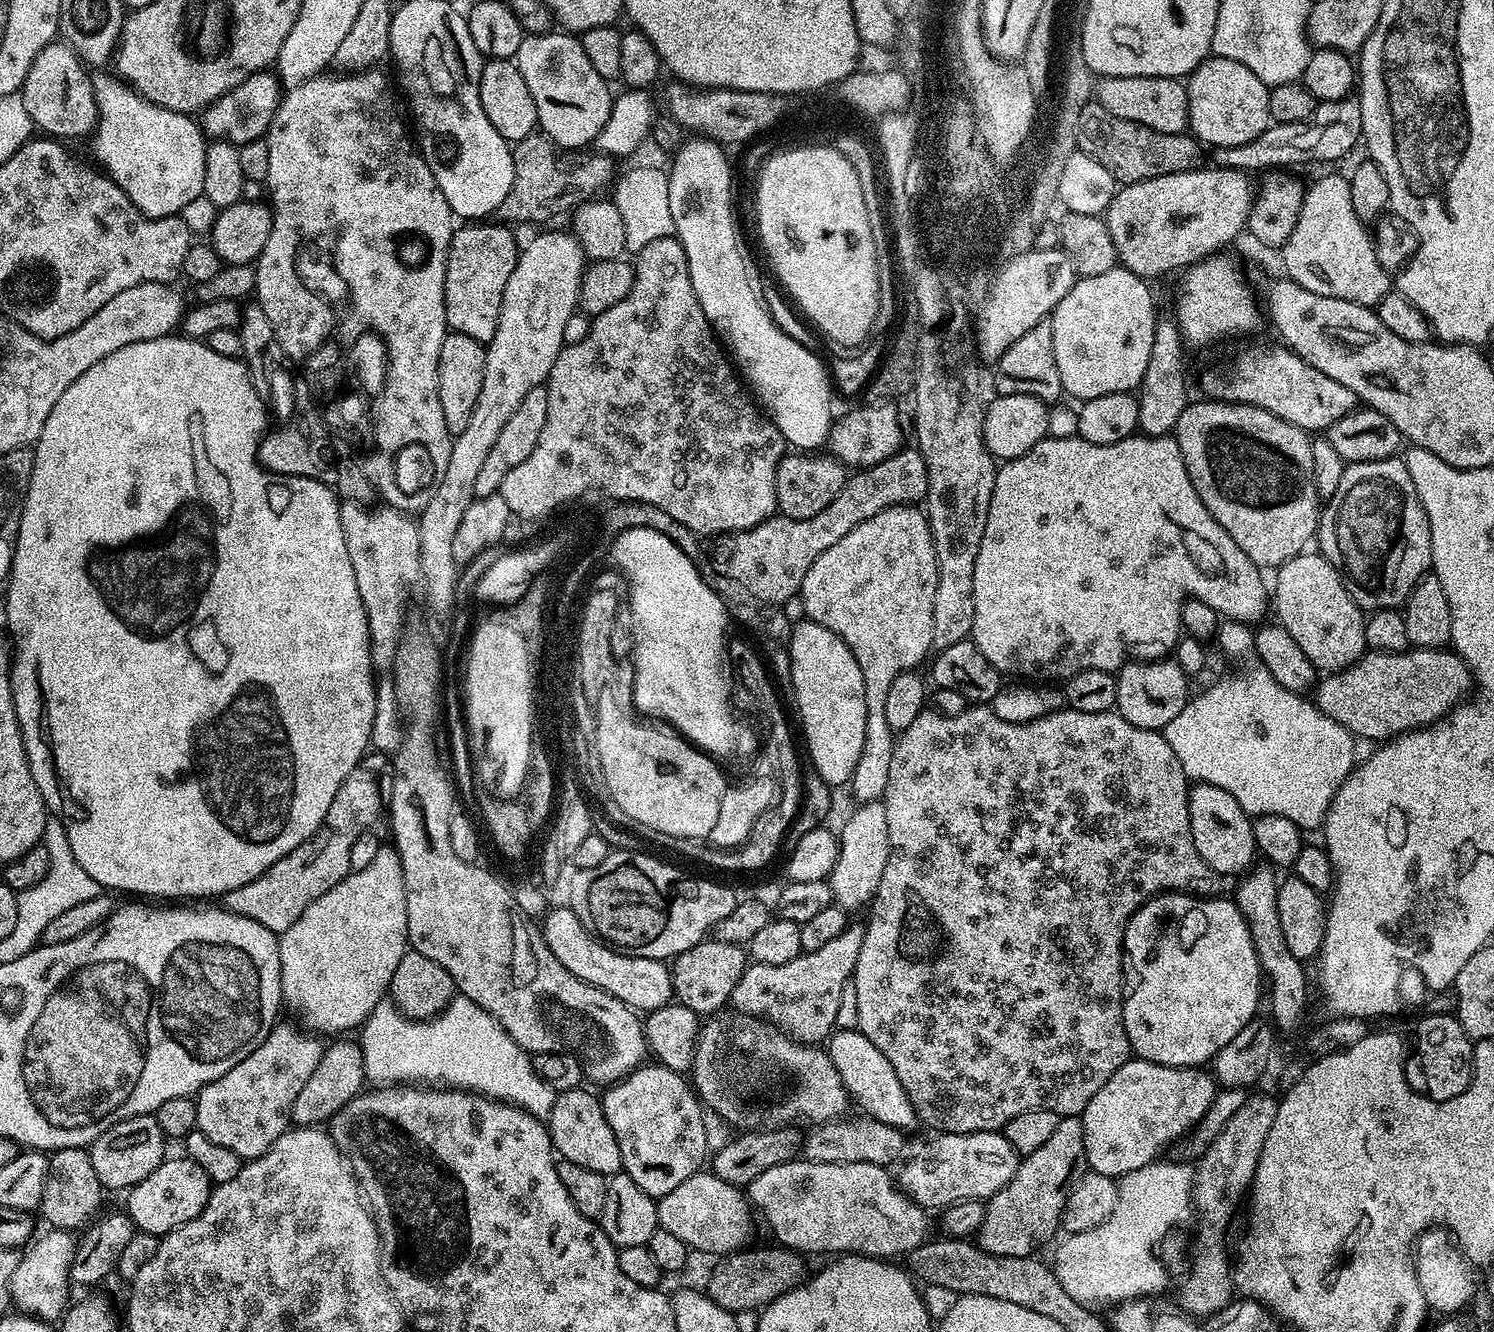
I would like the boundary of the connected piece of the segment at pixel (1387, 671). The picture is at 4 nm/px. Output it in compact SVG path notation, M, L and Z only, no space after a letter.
M1413 648L1407 652L1373 652L1365 651L1360 659L1341 672L1327 673L1315 685L1314 703L1334 722L1338 722L1353 737L1375 742L1387 742L1393 736L1412 732L1415 728L1424 728L1436 720L1448 715L1457 704L1469 695L1474 681L1468 665L1455 651L1442 648Z

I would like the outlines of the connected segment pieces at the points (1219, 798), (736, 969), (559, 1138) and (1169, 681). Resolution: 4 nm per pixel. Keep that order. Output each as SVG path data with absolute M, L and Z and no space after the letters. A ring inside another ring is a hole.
M1196 782L1188 789L1188 809L1194 846L1198 846L1198 854L1202 854L1202 862L1206 862L1210 870L1222 878L1236 878L1257 863L1258 849L1252 833L1252 820L1242 806L1238 806L1234 794L1213 784Z
M715 938L706 939L671 961L673 997L697 1014L719 1013L723 1009L720 1007L731 1001L734 986L738 986L738 980L749 963L749 957L741 945Z
M579 1086L557 1095L552 1113L546 1117L552 1147L557 1157L578 1162L578 1166L586 1166L586 1170L594 1170L603 1176L614 1176L624 1166L618 1150L618 1138L614 1138L614 1130L610 1130L610 1122L606 1122L601 1097L585 1088Z
M1172 658L1126 663L1115 673L1115 678L1115 711L1119 712L1122 718L1126 718L1126 722L1139 728L1164 729L1171 720L1178 718L1178 714L1190 699L1189 677L1185 676L1184 671Z

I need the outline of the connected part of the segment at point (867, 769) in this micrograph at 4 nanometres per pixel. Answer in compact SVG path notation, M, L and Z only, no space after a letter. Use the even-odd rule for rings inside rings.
M910 504L887 508L882 510L882 514L874 514L874 518L866 518L866 522L854 526L854 530L850 530L850 534L846 534L846 538L834 542L834 546L830 546L830 550L826 550L826 554L822 554L822 558L818 558L818 562L814 562L814 566L810 566L810 570L806 570L806 578L802 582L798 595L800 601L806 606L807 619L826 626L826 630L834 630L834 634L838 634L838 638L842 638L842 642L846 642L846 646L850 646L850 654L854 654L854 658L858 662L858 670L862 670L862 686L866 690L866 742L862 742L862 758L858 758L858 766L854 766L854 774L850 781L850 789L852 788L853 794L857 796L857 801L879 801L886 790L886 778L890 778L890 758L894 758L894 746L896 745L896 736L886 723L886 698L894 678L898 678L898 674L903 672L919 669L921 667L919 664L924 659L927 661L933 651L934 594L938 590L939 577L936 551L927 515L919 507Z

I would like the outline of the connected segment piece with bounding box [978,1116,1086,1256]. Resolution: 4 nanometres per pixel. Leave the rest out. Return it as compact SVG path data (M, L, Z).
M1065 1116L1061 1119L1058 1130L1034 1154L1023 1157L1016 1165L1016 1175L1002 1190L998 1190L987 1201L984 1210L984 1221L978 1233L978 1243L995 1256L1030 1256L1039 1253L1039 1248L1062 1228L1064 1207L1072 1188L1079 1182L1085 1171L1084 1127L1080 1116Z

